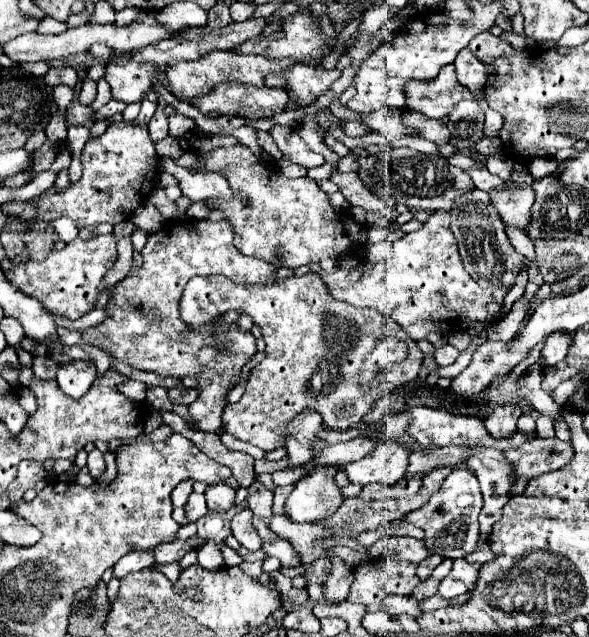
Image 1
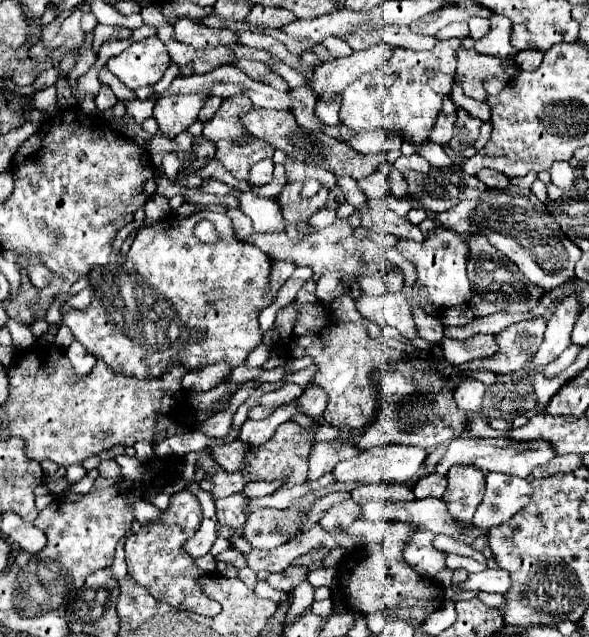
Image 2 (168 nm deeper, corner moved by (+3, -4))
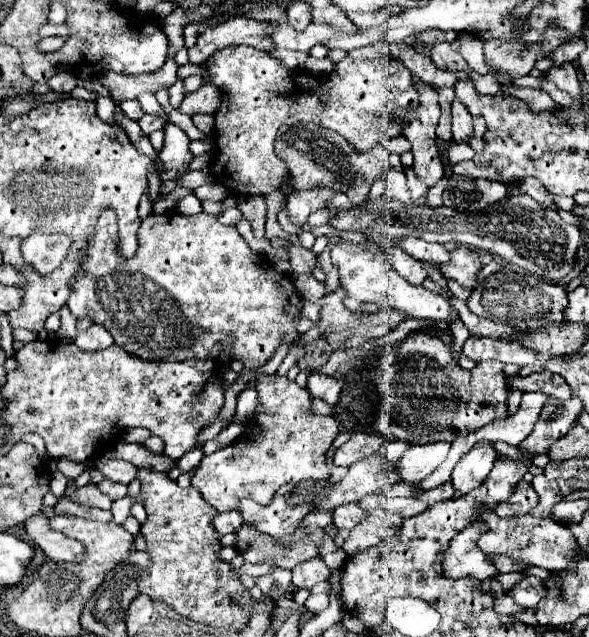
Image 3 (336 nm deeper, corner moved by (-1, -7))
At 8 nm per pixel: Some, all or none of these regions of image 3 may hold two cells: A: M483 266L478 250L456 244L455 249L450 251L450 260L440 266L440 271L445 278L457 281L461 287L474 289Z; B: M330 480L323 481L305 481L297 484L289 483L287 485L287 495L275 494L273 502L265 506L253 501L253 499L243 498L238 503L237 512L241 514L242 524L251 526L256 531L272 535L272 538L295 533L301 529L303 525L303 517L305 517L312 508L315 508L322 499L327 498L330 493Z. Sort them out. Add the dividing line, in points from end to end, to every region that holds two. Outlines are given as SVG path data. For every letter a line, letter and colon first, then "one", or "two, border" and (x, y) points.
A: one
B: one

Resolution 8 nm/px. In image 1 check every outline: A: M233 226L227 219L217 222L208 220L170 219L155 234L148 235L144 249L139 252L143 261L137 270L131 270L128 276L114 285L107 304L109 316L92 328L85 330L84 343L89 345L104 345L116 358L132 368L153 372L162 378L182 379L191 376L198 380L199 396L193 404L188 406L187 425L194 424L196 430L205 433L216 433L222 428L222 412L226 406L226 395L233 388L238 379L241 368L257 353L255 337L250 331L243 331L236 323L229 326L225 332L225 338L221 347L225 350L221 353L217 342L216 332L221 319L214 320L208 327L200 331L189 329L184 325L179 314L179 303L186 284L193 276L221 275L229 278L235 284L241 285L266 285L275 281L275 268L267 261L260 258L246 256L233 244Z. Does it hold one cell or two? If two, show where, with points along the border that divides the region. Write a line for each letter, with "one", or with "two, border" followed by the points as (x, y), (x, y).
A: one

